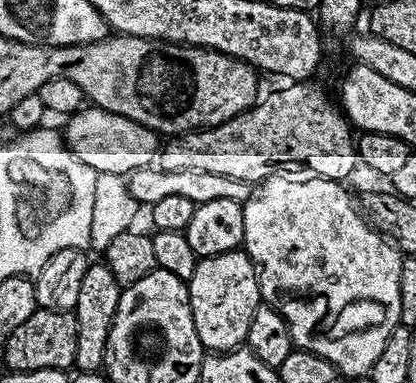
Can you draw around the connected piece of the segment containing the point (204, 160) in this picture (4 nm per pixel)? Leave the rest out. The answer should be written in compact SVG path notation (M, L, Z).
M294 81L289 85L290 87L282 87L279 91L274 91L266 100L263 98L261 101L255 102L254 106L249 111L241 111L236 117L232 117L228 121L224 121L215 127L203 127L197 131L187 131L185 135L179 135L171 138L170 143L161 148L160 151L160 167L164 171L203 171L204 173L216 173L220 177L236 177L240 181L257 185L264 179L271 179L273 175L288 175L291 177L298 177L305 173L307 176L316 179L337 179L339 181L346 181L346 178L354 171L354 166L359 166L360 160L358 158L358 149L356 146L355 136L350 136L352 127L349 122L344 118L343 112L337 106L334 107L330 104L330 99L321 91L320 88L314 84L314 81Z

